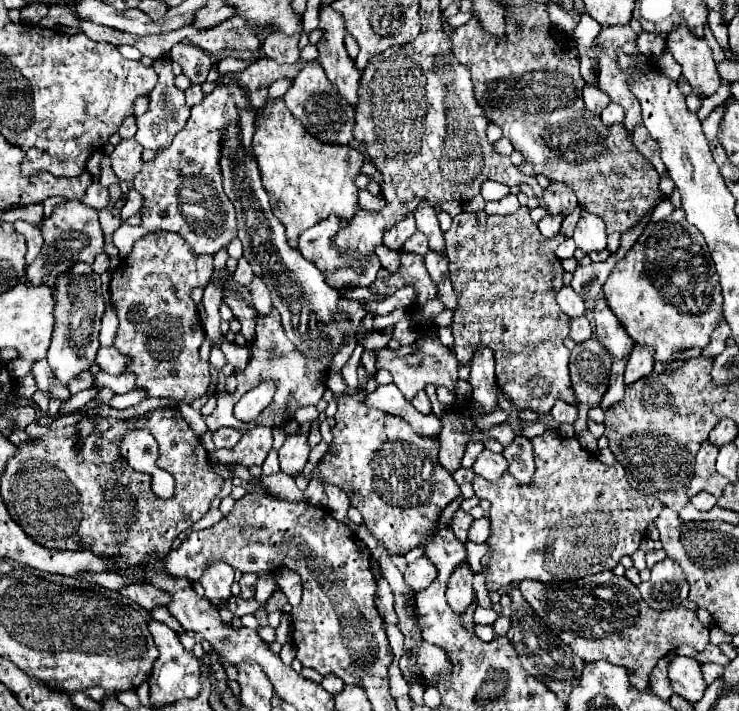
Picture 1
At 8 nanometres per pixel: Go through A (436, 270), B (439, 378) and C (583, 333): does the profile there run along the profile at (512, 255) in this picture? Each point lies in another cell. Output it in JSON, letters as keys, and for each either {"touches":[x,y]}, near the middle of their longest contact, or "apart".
{"A":{"touches":[451,280]},"B":{"touches":[455,356]},"C":{"touches":[569,327]}}

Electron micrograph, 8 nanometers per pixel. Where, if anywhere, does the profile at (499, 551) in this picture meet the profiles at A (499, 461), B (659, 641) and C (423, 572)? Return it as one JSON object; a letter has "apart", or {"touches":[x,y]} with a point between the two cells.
{"A":{"touches":[491,480]},"B":{"touches":[563,580]},"C":"apart"}

